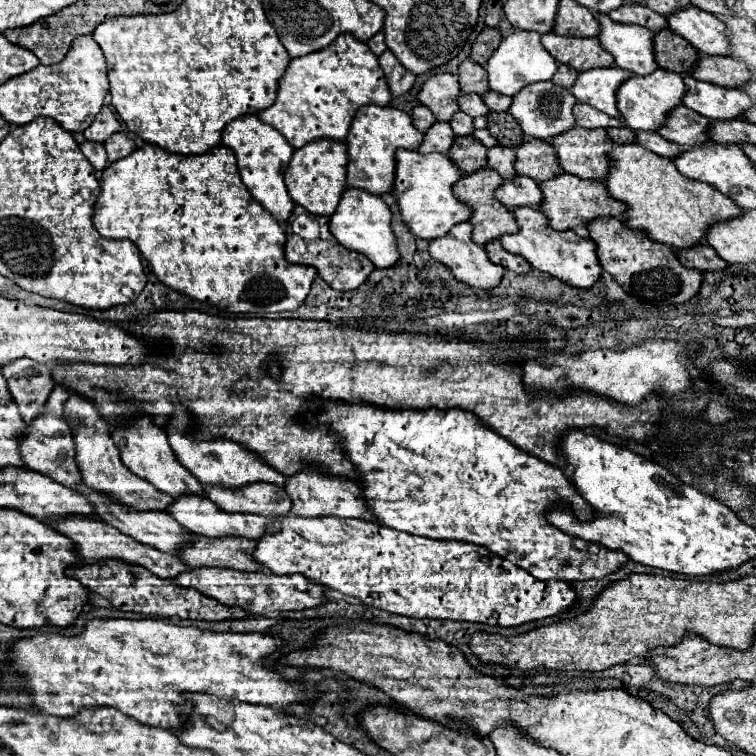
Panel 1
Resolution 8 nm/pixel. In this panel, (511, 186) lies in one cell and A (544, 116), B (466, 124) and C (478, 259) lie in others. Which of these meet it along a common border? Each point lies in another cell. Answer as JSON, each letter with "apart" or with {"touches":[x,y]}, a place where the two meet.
{"A":"apart","B":"apart","C":"apart"}

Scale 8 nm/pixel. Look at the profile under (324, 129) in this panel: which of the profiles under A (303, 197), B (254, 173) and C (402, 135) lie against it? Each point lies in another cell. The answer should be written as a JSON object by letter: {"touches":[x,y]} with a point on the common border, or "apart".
{"A":{"touches":[319,139]},"B":{"touches":[277,130]},"C":{"touches":[358,110]}}

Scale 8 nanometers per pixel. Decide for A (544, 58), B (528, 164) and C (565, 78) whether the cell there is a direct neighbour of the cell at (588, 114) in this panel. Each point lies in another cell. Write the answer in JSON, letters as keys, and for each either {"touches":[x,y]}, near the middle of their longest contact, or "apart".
{"A":"apart","B":"apart","C":"apart"}

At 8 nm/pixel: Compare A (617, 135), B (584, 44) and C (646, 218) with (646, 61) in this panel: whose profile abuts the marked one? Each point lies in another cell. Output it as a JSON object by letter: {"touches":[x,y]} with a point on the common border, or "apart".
{"A":"apart","B":{"touches":[605,49]},"C":"apart"}

